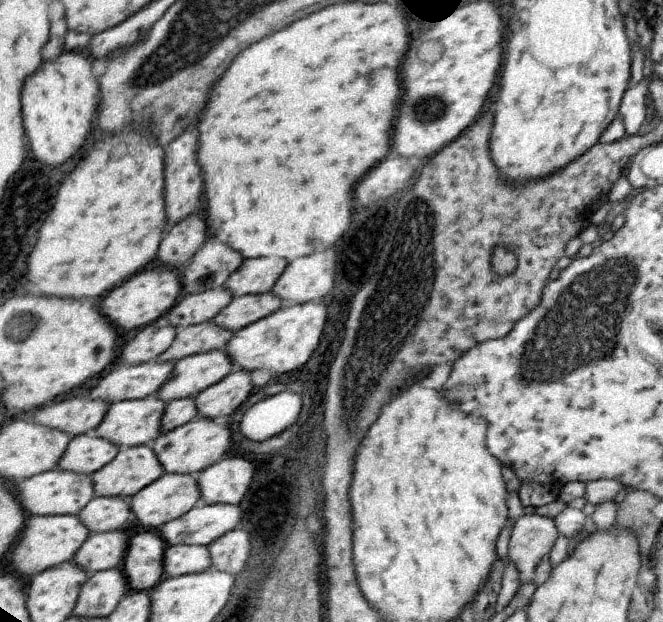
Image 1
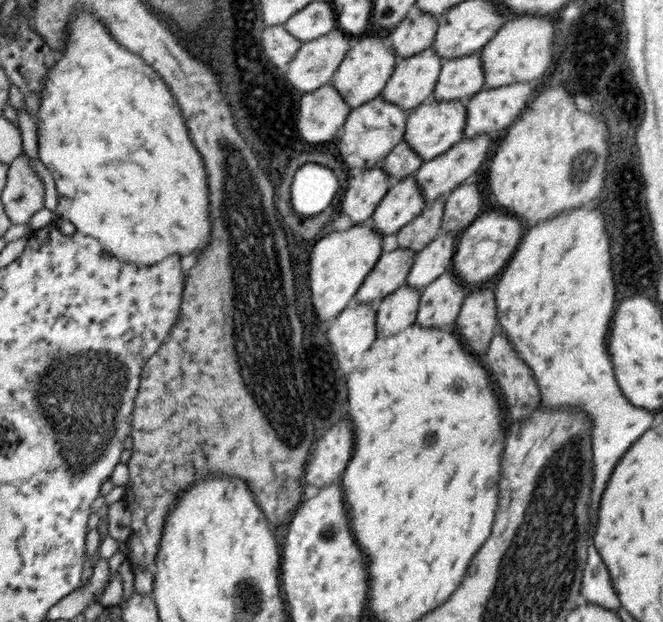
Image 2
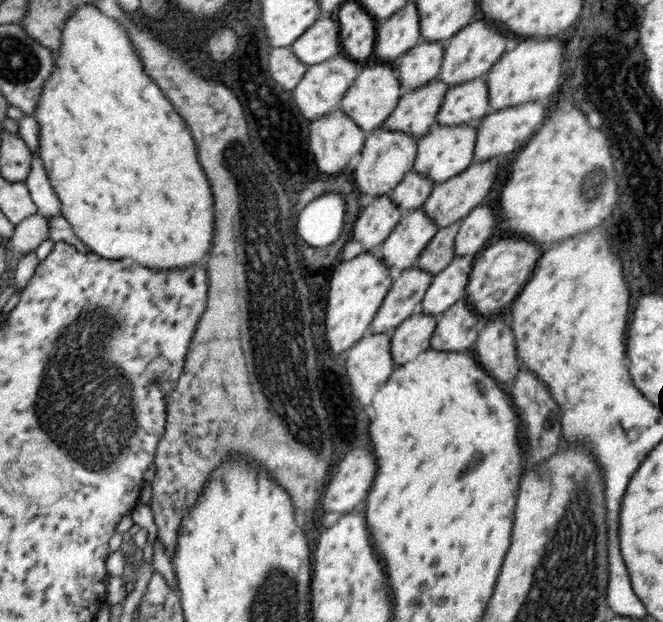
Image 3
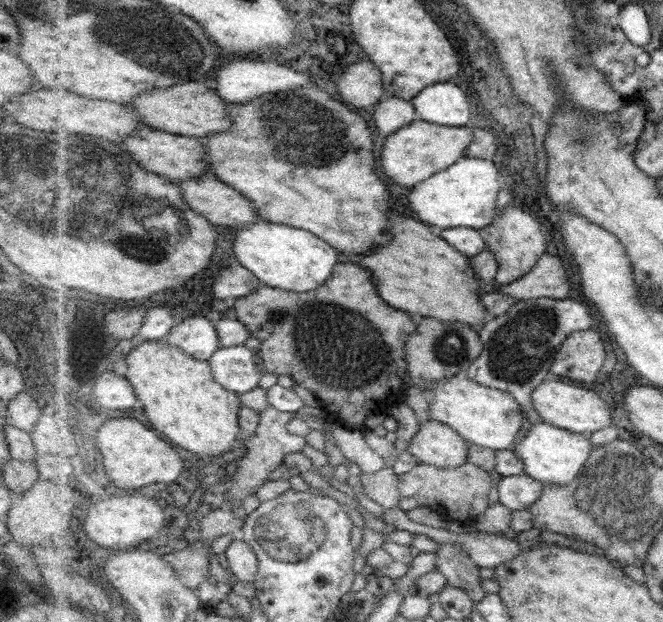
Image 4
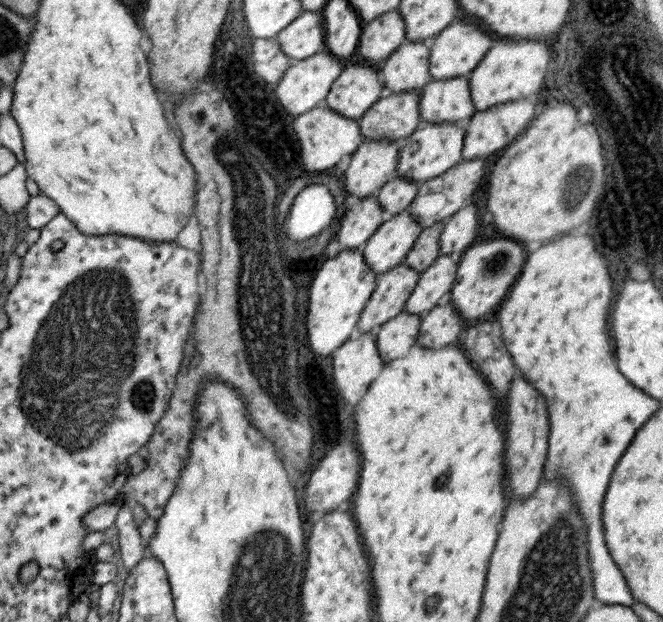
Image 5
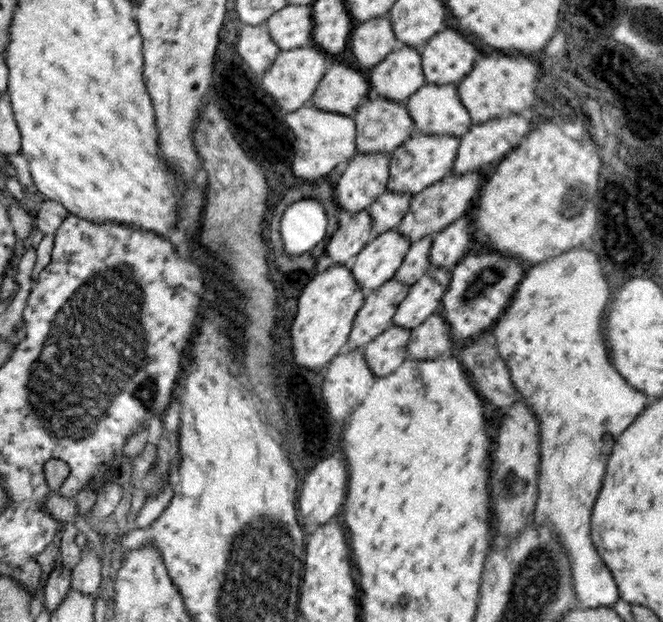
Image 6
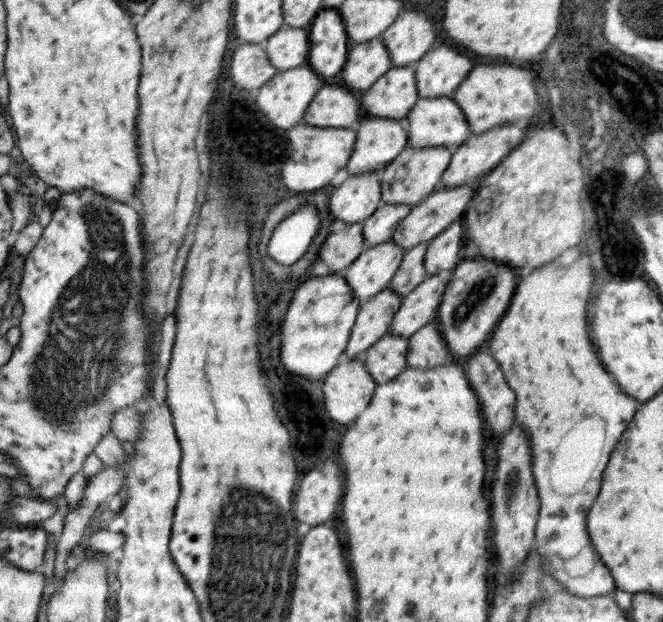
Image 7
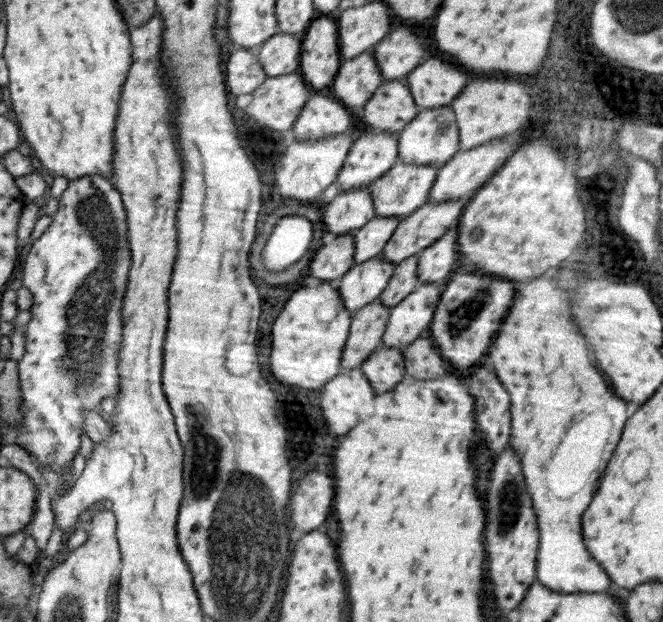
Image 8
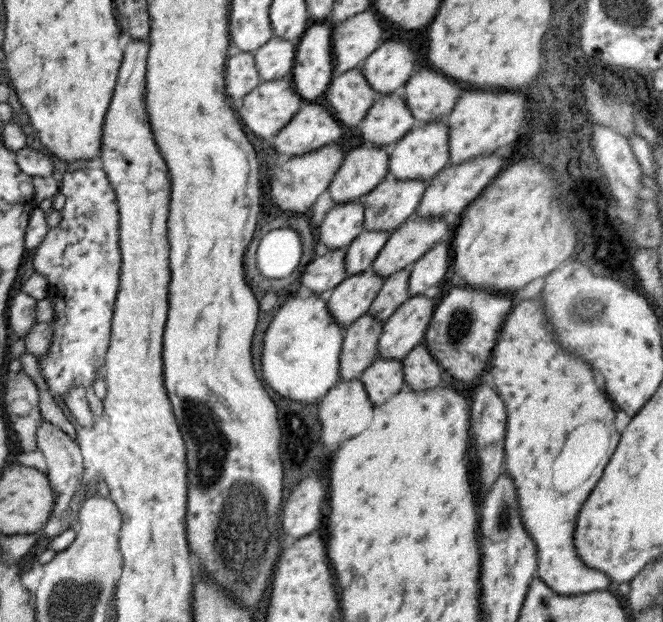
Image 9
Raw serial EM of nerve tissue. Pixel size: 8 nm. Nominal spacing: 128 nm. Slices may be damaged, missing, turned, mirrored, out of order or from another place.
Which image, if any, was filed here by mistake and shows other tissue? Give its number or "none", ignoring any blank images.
4

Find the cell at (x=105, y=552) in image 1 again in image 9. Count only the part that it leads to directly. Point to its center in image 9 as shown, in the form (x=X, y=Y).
(x=349, y=97)

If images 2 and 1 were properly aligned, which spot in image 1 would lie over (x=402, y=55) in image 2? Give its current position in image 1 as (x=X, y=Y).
(x=135, y=490)

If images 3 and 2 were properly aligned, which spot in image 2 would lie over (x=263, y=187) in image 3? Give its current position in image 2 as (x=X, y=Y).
(x=246, y=166)

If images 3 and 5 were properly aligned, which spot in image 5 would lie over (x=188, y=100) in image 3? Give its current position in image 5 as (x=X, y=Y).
(x=179, y=89)

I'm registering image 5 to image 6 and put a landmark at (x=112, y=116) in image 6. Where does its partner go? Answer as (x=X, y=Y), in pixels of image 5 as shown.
(x=110, y=116)

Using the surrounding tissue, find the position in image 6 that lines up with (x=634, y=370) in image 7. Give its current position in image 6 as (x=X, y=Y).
(x=636, y=368)

